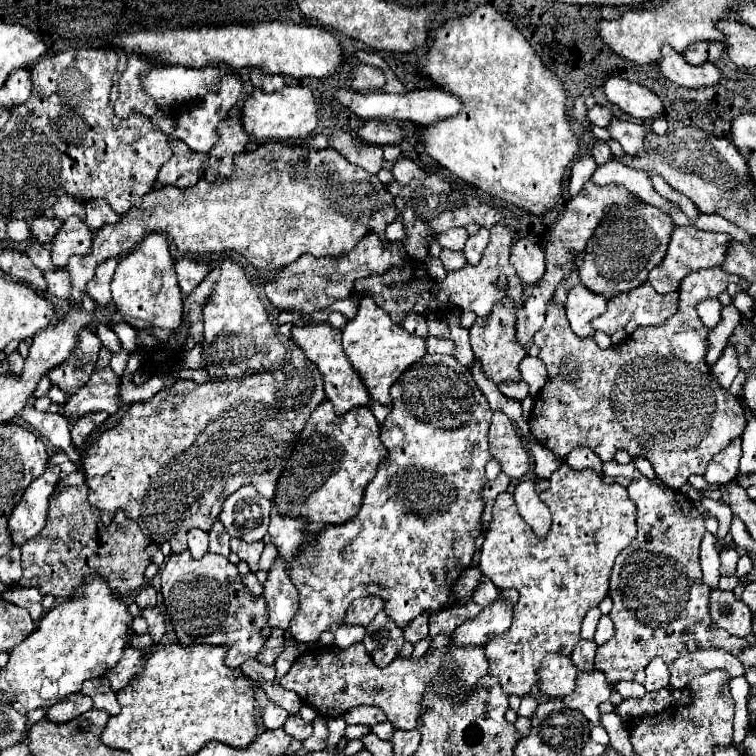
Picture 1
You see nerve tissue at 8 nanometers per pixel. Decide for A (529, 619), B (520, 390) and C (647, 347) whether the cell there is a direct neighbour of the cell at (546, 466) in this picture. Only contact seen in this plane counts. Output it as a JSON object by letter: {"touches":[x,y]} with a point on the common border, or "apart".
{"A":{"touches":[555,470]},"B":"apart","C":{"touches":[550,450]}}

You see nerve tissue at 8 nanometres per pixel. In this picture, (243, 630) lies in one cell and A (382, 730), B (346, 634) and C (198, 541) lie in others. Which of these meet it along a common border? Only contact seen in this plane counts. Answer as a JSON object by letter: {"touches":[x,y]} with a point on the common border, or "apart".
{"A":"apart","B":"apart","C":{"touches":[194,557]}}

